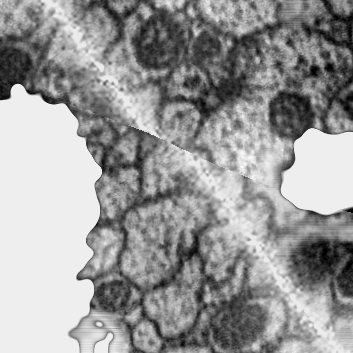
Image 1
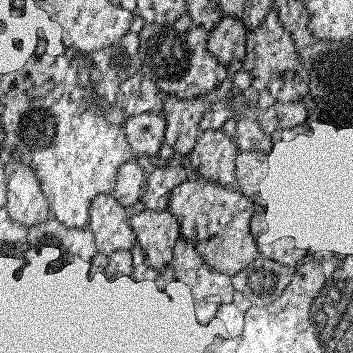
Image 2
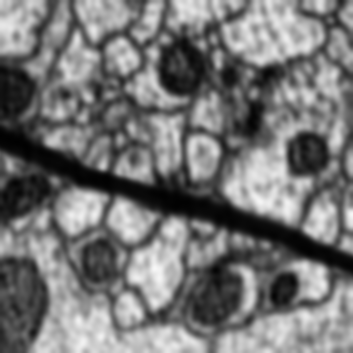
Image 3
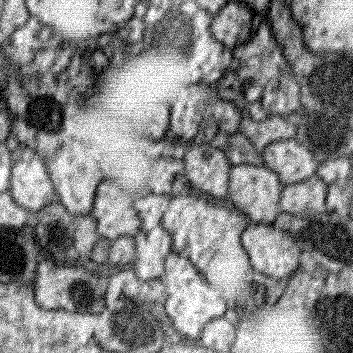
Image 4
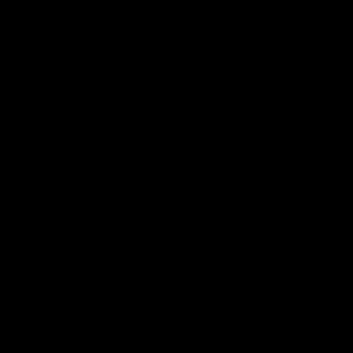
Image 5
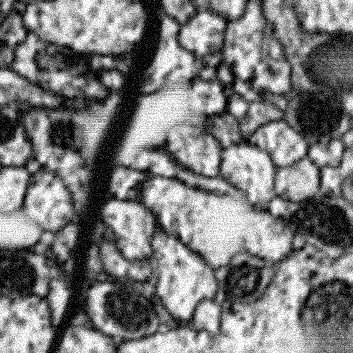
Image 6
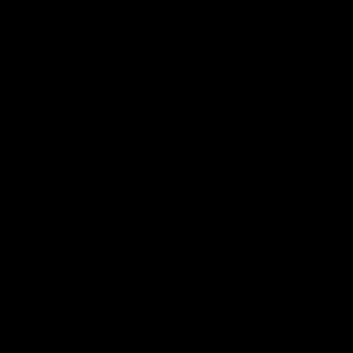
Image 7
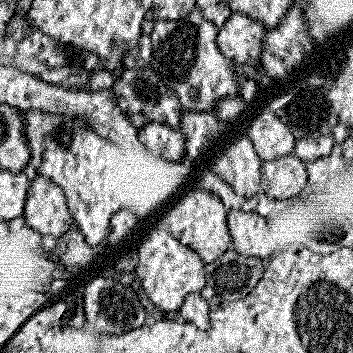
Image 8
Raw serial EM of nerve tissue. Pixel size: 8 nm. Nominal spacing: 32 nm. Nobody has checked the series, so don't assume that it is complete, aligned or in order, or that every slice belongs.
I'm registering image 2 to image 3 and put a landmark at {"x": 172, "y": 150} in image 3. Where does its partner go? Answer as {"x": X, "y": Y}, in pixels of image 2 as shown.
{"x": 175, "y": 133}

